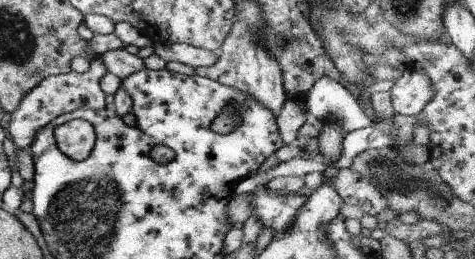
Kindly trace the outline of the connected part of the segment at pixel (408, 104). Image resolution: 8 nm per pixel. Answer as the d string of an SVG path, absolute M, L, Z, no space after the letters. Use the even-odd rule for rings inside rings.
M405 70L390 89L397 115L419 115L436 94L433 82L423 70Z

